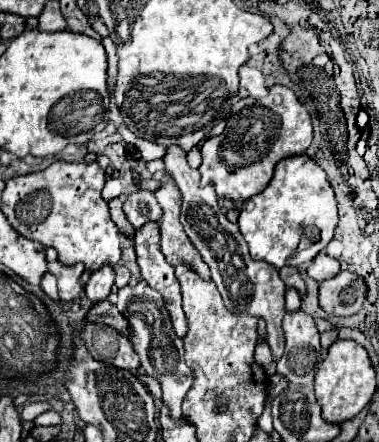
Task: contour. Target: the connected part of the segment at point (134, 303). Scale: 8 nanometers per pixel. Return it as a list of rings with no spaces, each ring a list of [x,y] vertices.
[[[139,281],[135,287],[125,287],[119,293],[117,309],[129,319],[129,325],[133,327],[133,349],[141,357],[141,367],[147,371],[149,377],[157,379],[163,389],[163,405],[169,409],[169,415],[173,421],[181,421],[181,401],[185,393],[191,387],[191,371],[183,359],[183,339],[179,339],[173,331],[169,311],[165,309],[163,297],[145,281]]]

